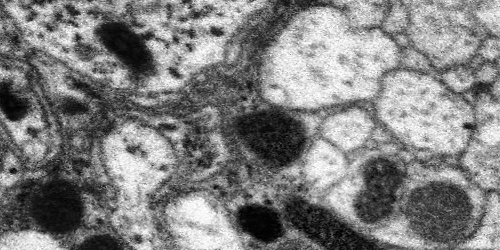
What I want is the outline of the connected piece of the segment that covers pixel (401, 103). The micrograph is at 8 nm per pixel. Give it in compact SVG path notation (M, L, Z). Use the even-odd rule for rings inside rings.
M396 70L382 80L382 92L374 104L376 118L410 150L430 150L439 157L458 158L468 146L475 127L473 103L452 92L436 74Z

